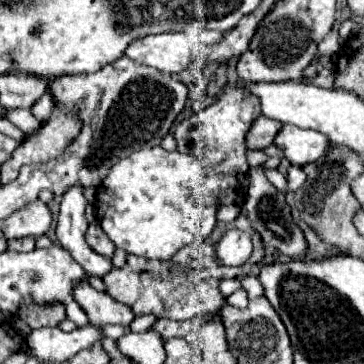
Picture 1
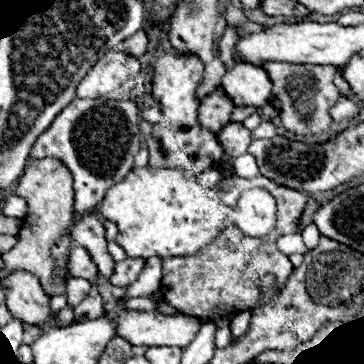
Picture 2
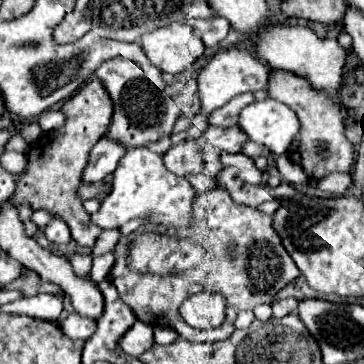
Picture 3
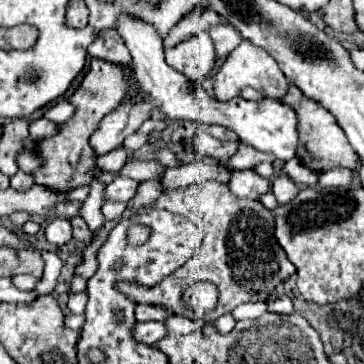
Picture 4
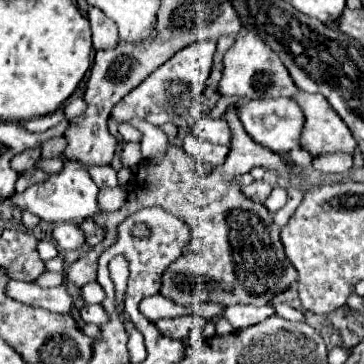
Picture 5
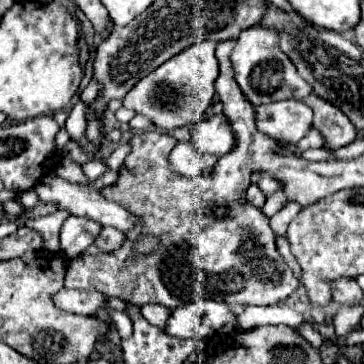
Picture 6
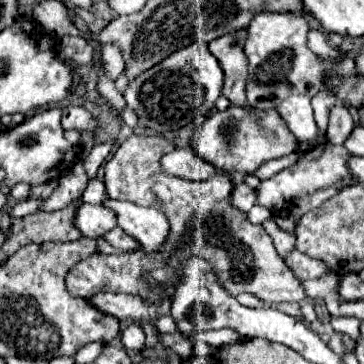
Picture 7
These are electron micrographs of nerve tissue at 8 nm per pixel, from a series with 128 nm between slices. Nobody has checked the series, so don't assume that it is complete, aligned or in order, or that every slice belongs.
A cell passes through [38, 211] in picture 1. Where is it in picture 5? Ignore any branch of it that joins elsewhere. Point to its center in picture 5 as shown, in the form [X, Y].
[70, 237]

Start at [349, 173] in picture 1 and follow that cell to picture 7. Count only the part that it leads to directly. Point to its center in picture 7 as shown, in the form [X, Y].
[341, 125]

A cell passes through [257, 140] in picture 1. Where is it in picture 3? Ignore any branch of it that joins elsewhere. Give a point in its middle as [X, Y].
[229, 140]

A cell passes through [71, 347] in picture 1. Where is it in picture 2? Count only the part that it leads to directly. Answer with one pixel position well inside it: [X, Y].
[200, 353]

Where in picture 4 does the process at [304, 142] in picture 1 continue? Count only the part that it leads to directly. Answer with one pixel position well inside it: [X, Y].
[270, 126]

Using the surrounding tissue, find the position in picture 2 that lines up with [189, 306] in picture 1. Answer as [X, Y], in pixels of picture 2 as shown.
[254, 283]

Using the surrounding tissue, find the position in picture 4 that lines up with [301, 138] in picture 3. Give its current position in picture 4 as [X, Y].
[311, 146]

